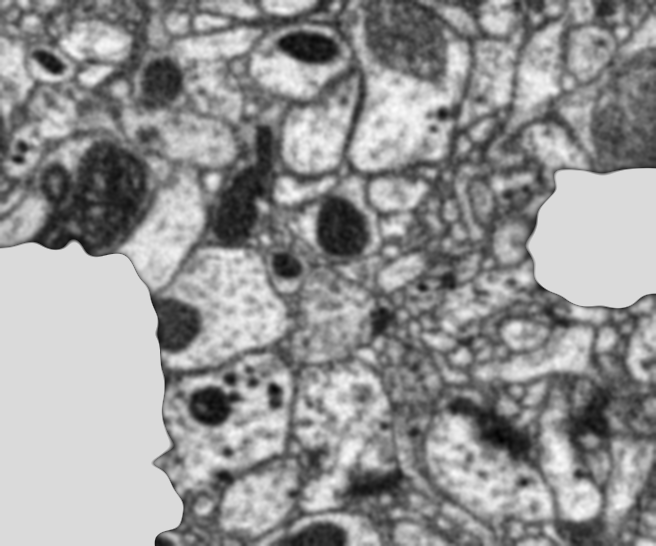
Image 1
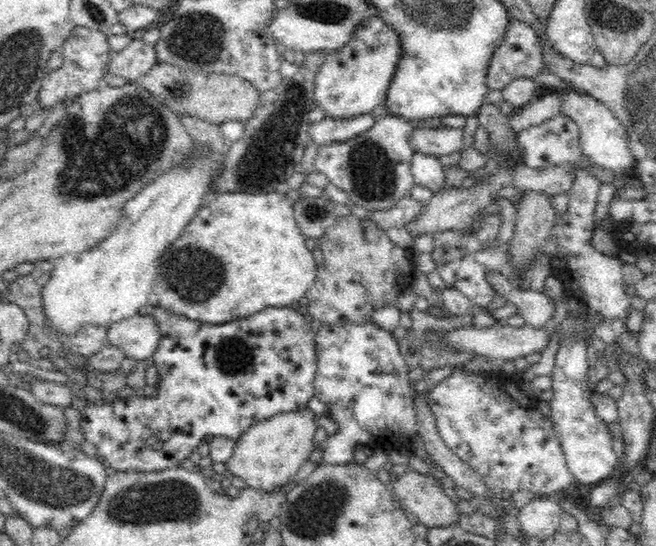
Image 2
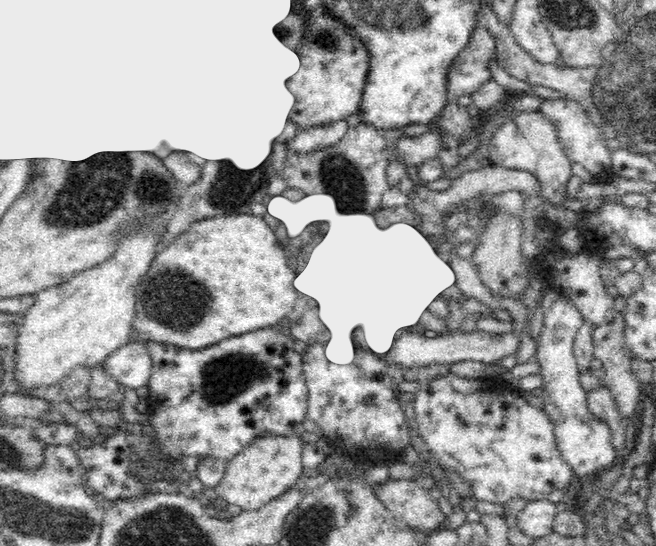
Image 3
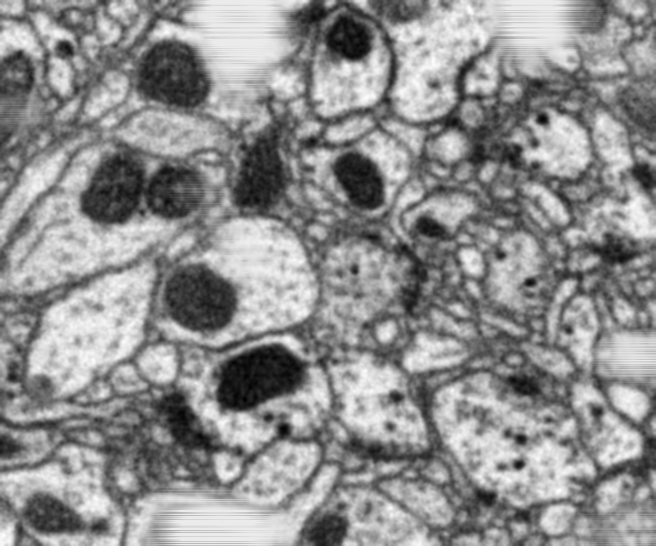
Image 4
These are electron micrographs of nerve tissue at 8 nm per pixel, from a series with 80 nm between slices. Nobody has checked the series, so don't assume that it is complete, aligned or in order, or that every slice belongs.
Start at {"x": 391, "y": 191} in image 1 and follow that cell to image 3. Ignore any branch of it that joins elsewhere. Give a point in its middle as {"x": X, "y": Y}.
{"x": 413, "y": 150}

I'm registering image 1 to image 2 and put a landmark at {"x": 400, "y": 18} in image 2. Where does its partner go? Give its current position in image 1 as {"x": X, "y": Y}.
{"x": 369, "y": 54}

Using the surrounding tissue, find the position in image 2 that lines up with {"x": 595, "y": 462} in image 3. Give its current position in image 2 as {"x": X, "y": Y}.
{"x": 602, "y": 466}

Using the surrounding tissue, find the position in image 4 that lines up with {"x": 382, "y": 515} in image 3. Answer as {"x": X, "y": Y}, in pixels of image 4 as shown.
{"x": 402, "y": 516}

